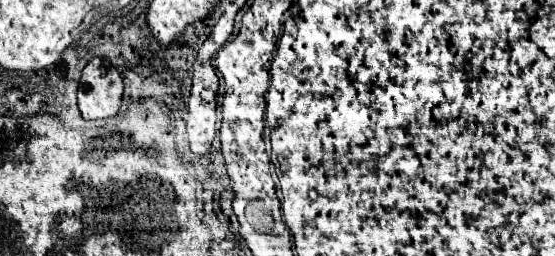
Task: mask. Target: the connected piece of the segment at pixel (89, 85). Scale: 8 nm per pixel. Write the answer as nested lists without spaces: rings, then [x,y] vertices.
[[[99,57],[91,59],[83,69],[79,83],[79,109],[83,119],[113,117],[121,105],[123,85],[107,77],[107,67]]]

